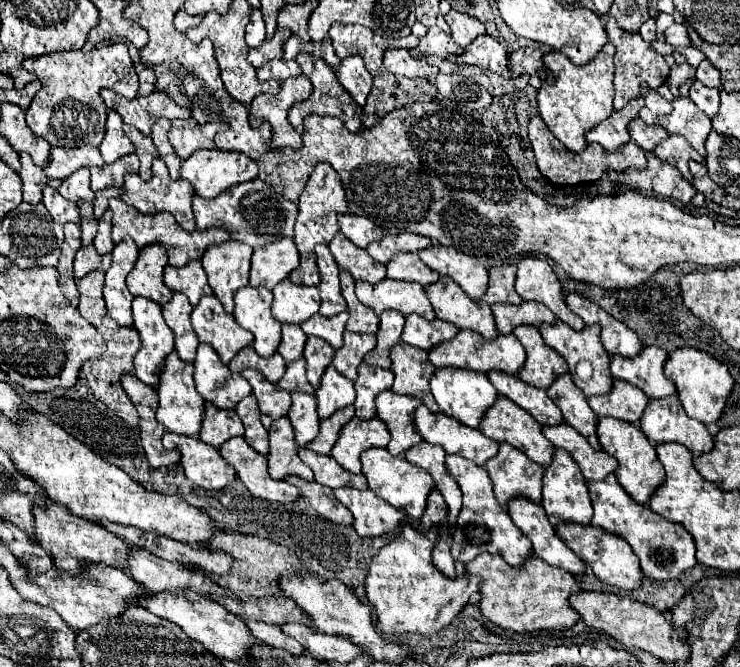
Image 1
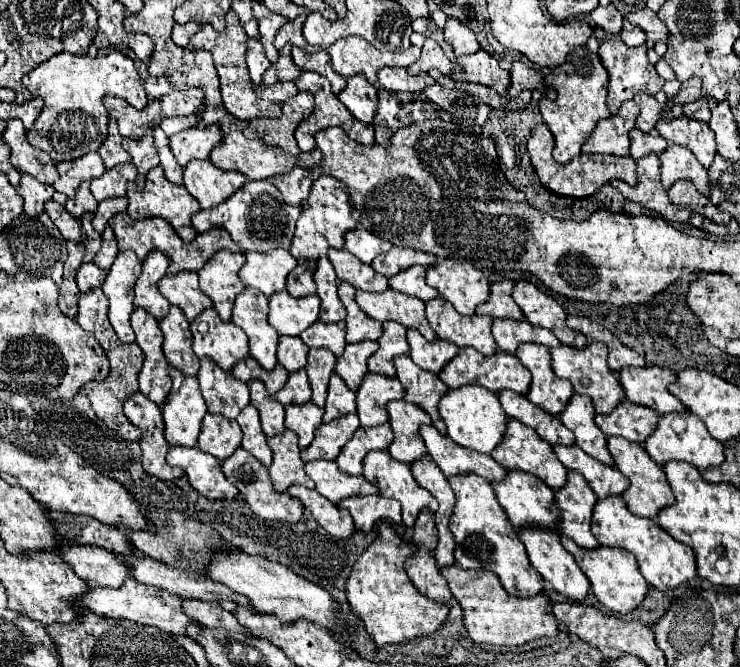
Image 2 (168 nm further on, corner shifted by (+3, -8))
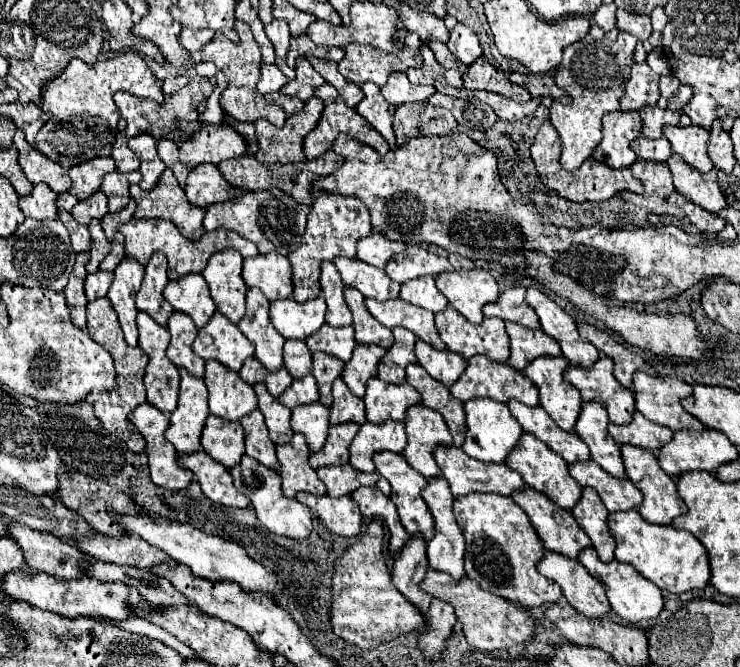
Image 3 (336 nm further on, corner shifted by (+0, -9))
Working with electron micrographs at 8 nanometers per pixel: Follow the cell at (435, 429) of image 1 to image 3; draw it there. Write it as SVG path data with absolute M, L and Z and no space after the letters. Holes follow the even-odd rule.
M443 444L435 446L433 456L435 456L437 466L441 468L443 478L447 478L453 496L463 496L463 494L469 494L469 492L497 492L497 494L503 494L503 496L511 496L515 490L525 486L521 476L515 470L511 470L509 466L479 462L475 458L469 458L461 448L455 448L455 446L443 446Z

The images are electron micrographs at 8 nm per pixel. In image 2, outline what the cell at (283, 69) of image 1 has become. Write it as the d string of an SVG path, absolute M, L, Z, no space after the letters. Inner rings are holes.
M282 81L282 83L276 83L272 87L264 87L264 85L256 87L258 97L262 97L266 101L274 101L278 105L282 105L284 101L296 97L296 93L298 93L298 87L292 81Z

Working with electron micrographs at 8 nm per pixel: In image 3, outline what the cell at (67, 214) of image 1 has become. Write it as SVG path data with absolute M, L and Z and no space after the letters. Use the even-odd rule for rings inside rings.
M59 210L59 220L65 224L65 228L69 230L71 234L71 244L73 244L73 250L75 252L83 252L83 250L89 250L91 248L91 238L89 238L89 230L87 226L79 224L73 220L73 216L67 212L67 210Z

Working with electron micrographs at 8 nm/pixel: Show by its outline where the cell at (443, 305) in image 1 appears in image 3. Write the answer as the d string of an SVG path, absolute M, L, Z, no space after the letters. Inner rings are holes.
M447 306L443 312L435 314L435 326L445 346L457 354L463 354L463 358L467 360L475 354L485 354L487 358L497 360L497 362L507 362L509 358L509 338L507 338L505 324L501 318L483 318L481 324L471 324L461 314L457 314L457 310Z

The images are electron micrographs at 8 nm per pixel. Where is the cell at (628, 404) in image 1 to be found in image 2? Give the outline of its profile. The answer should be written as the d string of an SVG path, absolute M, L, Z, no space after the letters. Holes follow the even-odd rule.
M622 401L610 415L596 415L596 425L604 435L624 437L634 443L644 443L658 425L658 413L642 405L630 405Z

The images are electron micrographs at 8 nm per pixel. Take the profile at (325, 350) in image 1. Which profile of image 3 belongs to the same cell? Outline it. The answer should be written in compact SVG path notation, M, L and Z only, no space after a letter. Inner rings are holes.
M315 352L313 354L313 376L319 384L319 394L321 394L321 402L329 408L333 404L333 396L331 396L331 384L335 378L341 376L343 370L343 362L331 354L325 352Z

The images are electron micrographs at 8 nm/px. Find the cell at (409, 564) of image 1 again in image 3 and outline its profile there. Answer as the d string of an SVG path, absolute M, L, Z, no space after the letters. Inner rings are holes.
M375 518L367 532L343 554L333 576L333 632L359 648L375 648L379 642L387 642L387 638L397 638L425 626L423 614L393 586L381 550L381 532L383 522Z

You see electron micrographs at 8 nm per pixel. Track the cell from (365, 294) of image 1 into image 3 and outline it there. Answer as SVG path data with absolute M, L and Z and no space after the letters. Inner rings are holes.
M373 298L365 300L367 310L375 320L379 320L387 328L407 328L411 330L419 340L425 340L437 350L445 350L443 340L439 338L439 332L433 324L433 312L425 308L417 308L415 304L407 304L403 300L387 300L387 302L377 302Z

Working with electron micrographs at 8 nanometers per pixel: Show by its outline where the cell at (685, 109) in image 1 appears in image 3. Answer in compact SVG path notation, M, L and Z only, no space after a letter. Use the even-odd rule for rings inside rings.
M663 126L663 136L671 142L675 154L681 154L689 166L709 172L713 170L713 160L707 154L709 130L701 126Z

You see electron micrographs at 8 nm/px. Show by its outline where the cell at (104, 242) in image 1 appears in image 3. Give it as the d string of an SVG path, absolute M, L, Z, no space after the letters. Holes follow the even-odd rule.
M117 232L113 242L111 242L111 252L105 256L105 260L101 262L99 270L103 272L113 272L113 268L125 258L125 248L123 248L123 236Z

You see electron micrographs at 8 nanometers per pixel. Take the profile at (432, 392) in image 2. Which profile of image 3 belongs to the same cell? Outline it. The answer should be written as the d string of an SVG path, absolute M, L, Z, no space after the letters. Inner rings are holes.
M419 364L407 366L407 384L411 384L421 394L423 404L427 408L437 410L443 416L443 420L445 420L451 436L453 436L453 444L457 448L461 448L463 440L465 440L463 404L451 396L447 386L443 386L433 376L429 376Z

